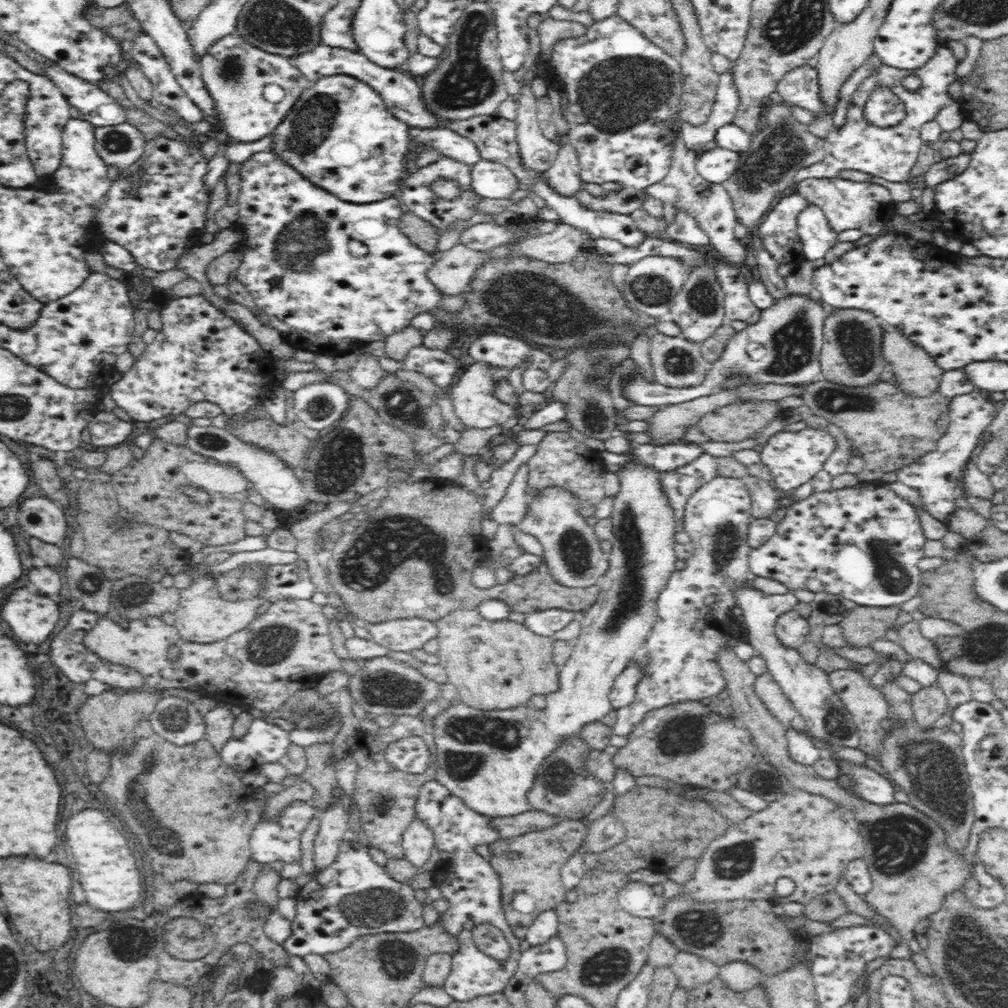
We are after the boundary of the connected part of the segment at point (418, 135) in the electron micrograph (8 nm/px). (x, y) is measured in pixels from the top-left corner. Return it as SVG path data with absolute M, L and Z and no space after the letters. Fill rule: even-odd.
M409 127L408 130L411 141L420 143L424 148L430 146L452 160L473 165L481 159L480 152L472 140L448 128Z

